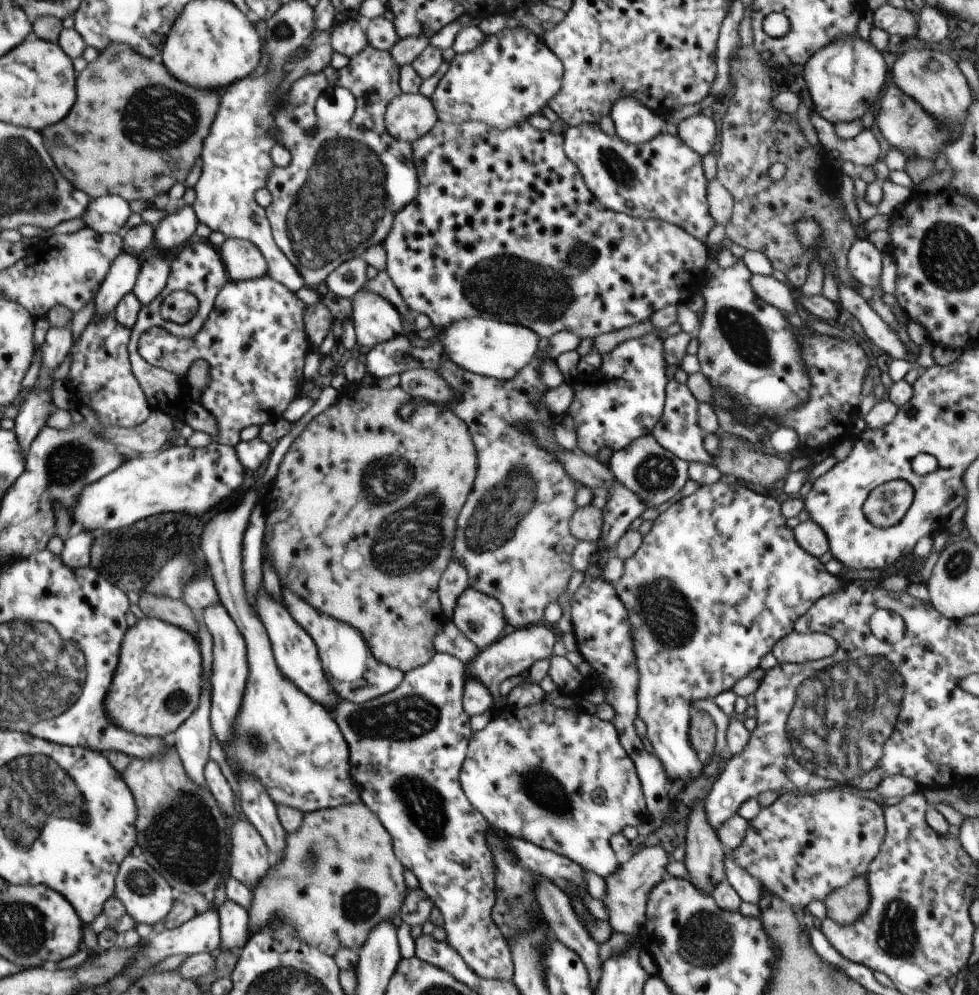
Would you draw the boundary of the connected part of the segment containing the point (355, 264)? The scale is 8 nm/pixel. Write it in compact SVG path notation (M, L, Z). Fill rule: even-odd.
M354 257L344 261L324 281L324 286L338 298L352 299L363 285L368 282L366 277L368 262L363 257Z

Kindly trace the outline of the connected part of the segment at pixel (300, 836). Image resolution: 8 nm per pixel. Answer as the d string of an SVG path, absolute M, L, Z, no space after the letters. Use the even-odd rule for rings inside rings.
M361 802L304 813L300 828L286 833L286 848L282 858L271 864L270 870L252 890L252 904L248 908L251 920L251 935L272 920L292 926L298 938L308 946L334 956L340 948L358 953L366 942L371 930L380 922L397 918L406 892L404 865L396 858L392 836L376 814Z

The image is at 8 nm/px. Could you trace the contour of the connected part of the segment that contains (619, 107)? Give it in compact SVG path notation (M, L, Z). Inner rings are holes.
M624 96L616 100L611 110L611 117L618 134L628 144L644 144L648 140L665 132L665 117L652 112L640 100Z

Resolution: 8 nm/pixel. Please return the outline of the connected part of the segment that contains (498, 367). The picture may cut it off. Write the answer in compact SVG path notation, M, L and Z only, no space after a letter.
M468 318L454 322L450 328L441 330L435 338L442 346L438 349L456 366L474 374L500 380L512 380L520 370L528 366L536 356L540 341L539 336L528 327L485 318Z

